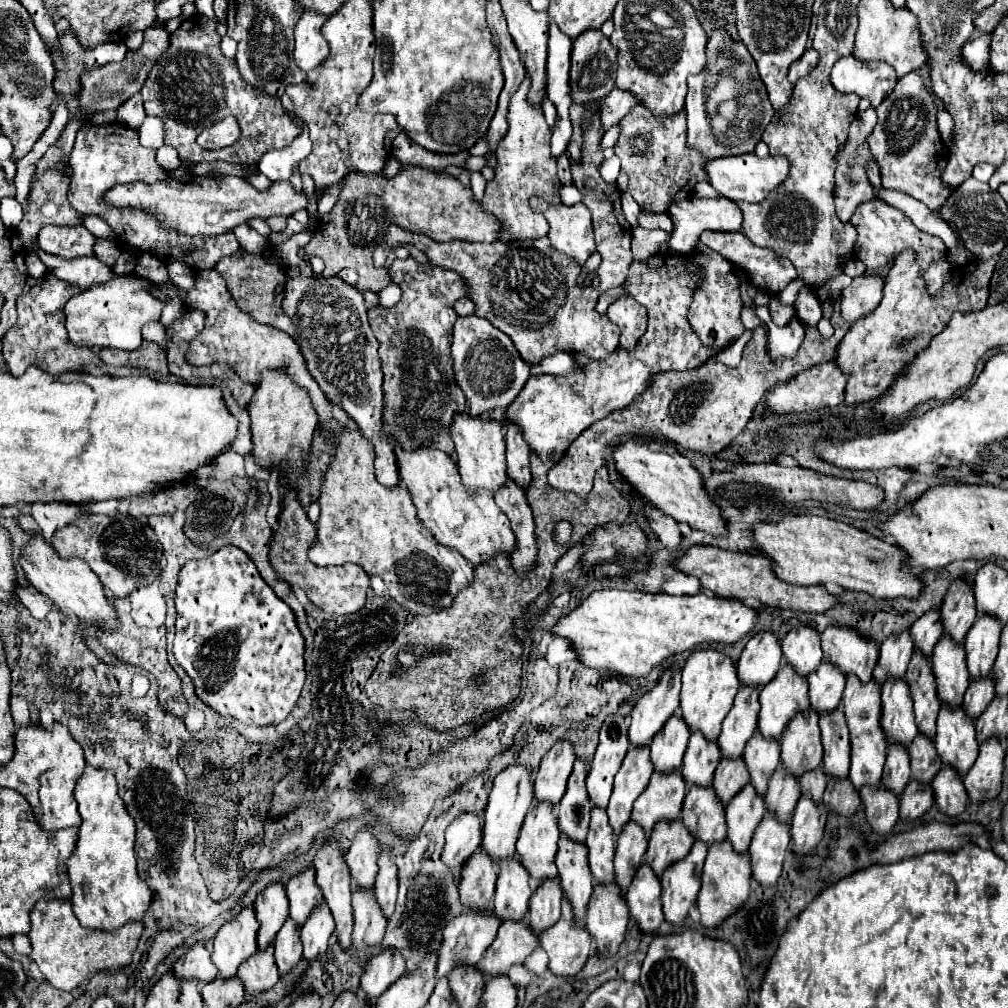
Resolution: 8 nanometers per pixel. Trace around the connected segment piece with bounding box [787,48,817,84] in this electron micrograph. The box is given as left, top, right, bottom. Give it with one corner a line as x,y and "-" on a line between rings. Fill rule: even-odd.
809,48
797,62
793,62
789,66
789,72
787,72
789,82
795,84
799,78
803,78
805,74
809,74
809,70
813,70
813,66
817,66
817,52
813,48

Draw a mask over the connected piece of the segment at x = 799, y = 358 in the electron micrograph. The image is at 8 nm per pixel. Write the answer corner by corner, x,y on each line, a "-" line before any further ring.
835,308
833,312
833,328
835,334
831,338
823,338
817,328
807,326
805,342
801,344
799,354
791,360
771,360
767,356
767,332
763,326
759,326
757,330
753,330
753,338
747,342
743,360
737,368
707,360
693,370
653,374
647,390
639,394
631,406
613,412
605,420
595,422
569,446
561,462
557,462
557,466
549,470
549,484
557,490
569,490
585,498
593,488
595,472
605,466
607,458
613,454
615,438
619,438
621,434
661,436
685,450
701,452
705,456
719,454
743,432
745,424
751,418
751,412
763,400
765,392
815,364
823,364
835,358
835,350
849,330
849,324
841,318
839,308

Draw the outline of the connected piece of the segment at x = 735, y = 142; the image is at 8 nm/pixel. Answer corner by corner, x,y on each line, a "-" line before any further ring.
703,74
689,76
687,78
689,92
685,98
685,114
689,126
687,146
701,152
705,160
715,160
723,156
741,156
753,152
757,142
761,140
763,128
771,122
775,114
769,104
761,78
757,80
755,78
751,80
751,94
747,94
747,98
743,100
709,100
709,94
715,88
715,84
711,86
707,78
703,78

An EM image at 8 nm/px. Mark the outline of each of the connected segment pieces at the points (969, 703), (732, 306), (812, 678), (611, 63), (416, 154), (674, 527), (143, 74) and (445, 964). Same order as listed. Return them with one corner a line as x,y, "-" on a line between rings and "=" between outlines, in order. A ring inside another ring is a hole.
987,678
985,682
971,682
965,692
965,702
963,702
965,714
971,720
977,720
985,712
985,708
993,702
993,698
995,698
995,688
993,688
991,678
=
697,244
697,250
693,254
689,254
687,260
693,262
689,266
693,272
697,270
697,266
703,266
703,270
705,270
705,282
695,290
693,306
689,310
689,322
703,346
713,348
713,350
723,350
725,346
729,346
735,338
739,338
745,332
745,326
741,322
743,302
741,302
741,294
739,294
739,280
731,272
729,260
725,260
719,254
713,254
713,250
709,250
707,246
=
821,662
819,670
809,674
809,700
817,714
833,712
841,704
841,694
845,688
845,676
837,674
829,662
=
587,30
573,42
571,50
571,100
575,104
589,104
593,100
599,100
609,94
609,90
615,86
615,72
617,72
617,50
611,46
611,42
603,36
601,30
=
399,132
397,138
393,140
393,156
401,162
401,164
415,164
427,170
445,170
449,166
459,166
463,168
463,164
469,158
469,152
461,152
461,154
433,154
429,150
423,150
421,146
417,146
405,132
=
649,504
645,506
645,512
647,512
647,518
651,522
651,528
659,536
661,544
665,548
679,550
681,548
681,542
683,542
683,534
679,530
679,524
671,516
659,514
659,510
653,508
653,506
649,506
=
151,26
149,30
145,30
145,42
139,50
127,52
127,58
121,62
113,62
109,66
103,66
101,70
91,70
89,74
85,74
85,78
81,78
81,82
85,82
85,90
81,90
81,106
85,106
85,110
117,110
133,94
139,94
149,78
151,68
169,48
169,38
171,34
163,30
163,26
=
469,910
453,918
453,922
443,930
437,978
449,976
457,966
475,966
493,942
499,924
501,922
497,922
493,914
489,918
481,918
479,914
469,914

